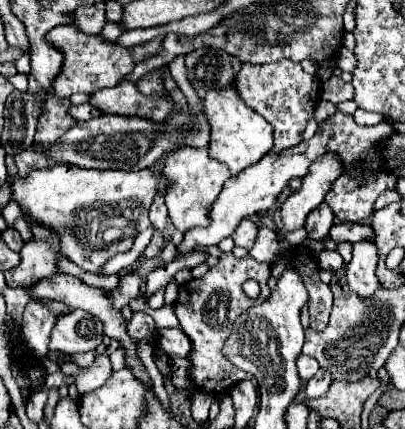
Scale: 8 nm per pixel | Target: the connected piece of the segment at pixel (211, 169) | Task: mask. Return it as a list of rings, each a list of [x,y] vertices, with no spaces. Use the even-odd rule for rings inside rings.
[[[181,147],[177,151],[171,151],[169,157],[165,157],[163,171],[169,181],[169,189],[165,193],[165,205],[169,209],[171,223],[185,233],[193,227],[207,227],[209,225],[209,209],[211,203],[221,193],[223,183],[229,179],[229,169],[217,163],[207,155],[207,149],[193,149],[193,147]]]

